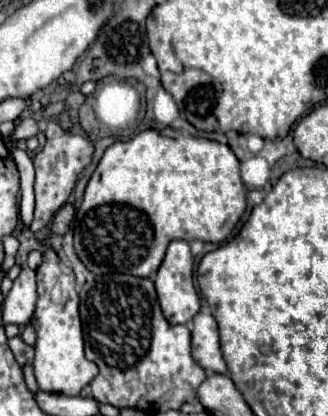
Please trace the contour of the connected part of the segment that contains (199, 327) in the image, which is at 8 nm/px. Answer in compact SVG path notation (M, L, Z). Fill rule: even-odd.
M197 313L191 327L191 347L193 359L211 373L225 373L225 361L219 349L219 329L211 315Z

